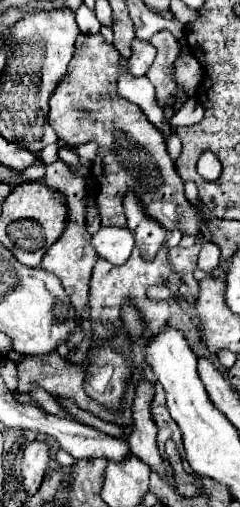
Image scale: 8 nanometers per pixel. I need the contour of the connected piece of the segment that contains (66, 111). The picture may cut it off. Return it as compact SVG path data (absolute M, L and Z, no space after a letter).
M101 33L78 35L75 55L69 61L67 73L61 77L49 99L49 123L59 141L69 147L89 141L99 145L97 157L101 157L101 163L99 171L95 169L93 175L99 183L95 199L103 225L125 225L123 197L133 191L145 207L145 213L161 227L167 231L179 229L187 235L199 235L199 231L205 231L203 221L197 217L197 209L185 199L183 181L175 171L175 163L167 155L163 135L151 125L139 105L117 93L119 69L119 53L101 37Z

